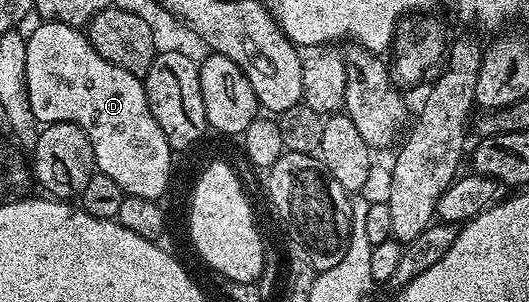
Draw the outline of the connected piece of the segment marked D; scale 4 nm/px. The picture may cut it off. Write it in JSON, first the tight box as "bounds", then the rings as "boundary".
{"bounds":[25,20,174,200],"boundary":[[[47,20],[41,21],[39,24],[41,26],[33,28],[32,35],[30,33],[27,35],[27,42],[25,44],[26,88],[28,89],[30,108],[36,117],[37,123],[73,122],[74,124],[78,124],[78,128],[82,128],[86,132],[86,136],[94,148],[94,160],[96,161],[96,169],[99,173],[110,176],[110,180],[114,180],[114,184],[118,184],[118,188],[122,188],[125,195],[133,194],[134,196],[142,196],[143,198],[153,200],[163,199],[163,194],[168,190],[168,181],[172,178],[172,157],[174,157],[174,151],[172,145],[168,142],[166,132],[162,132],[162,128],[158,128],[158,120],[154,120],[154,112],[150,112],[150,104],[146,100],[143,81],[135,78],[130,72],[126,72],[122,68],[110,64],[102,56],[98,56],[98,52],[89,44],[87,33],[83,29]]]}

